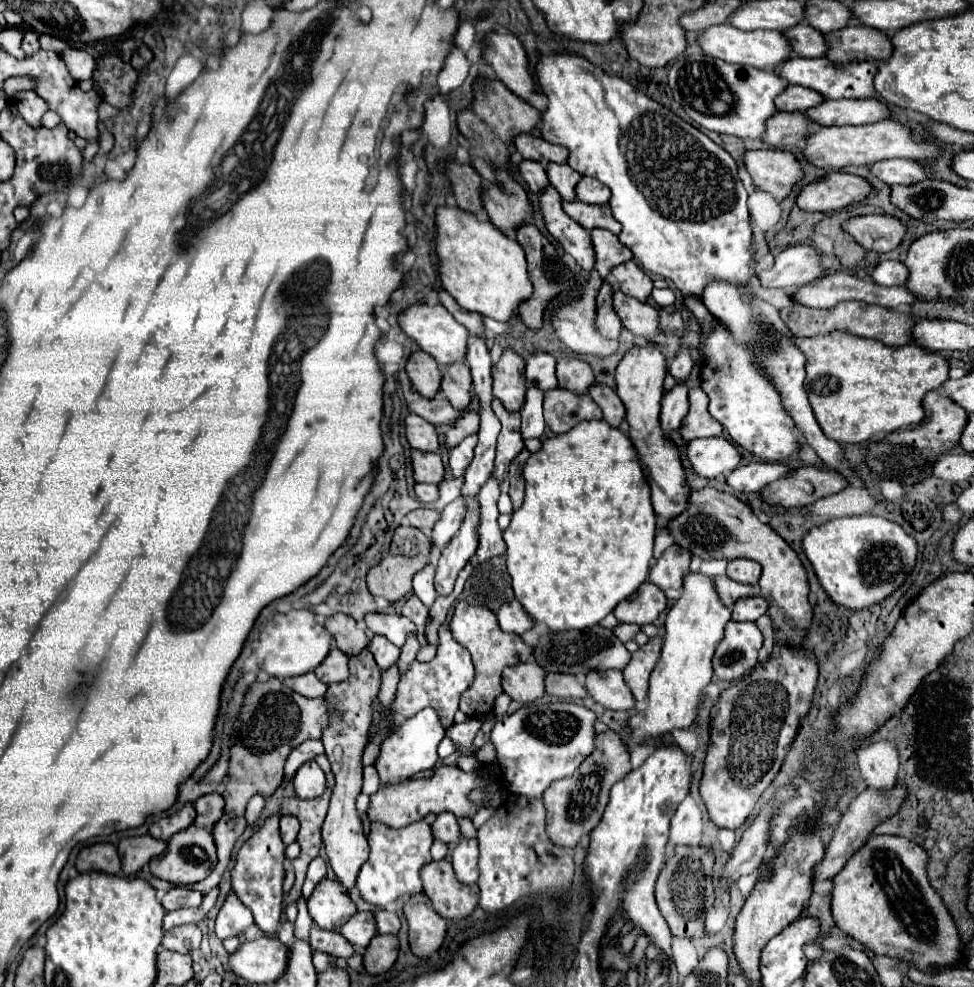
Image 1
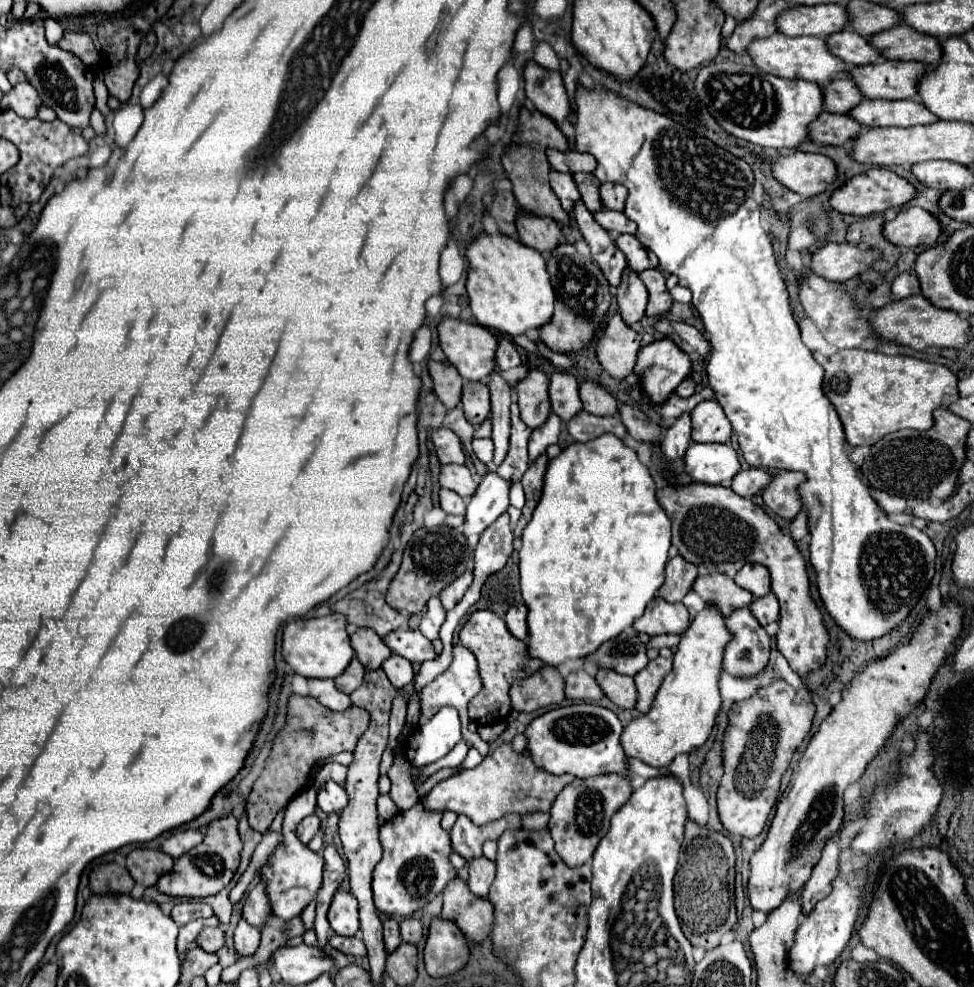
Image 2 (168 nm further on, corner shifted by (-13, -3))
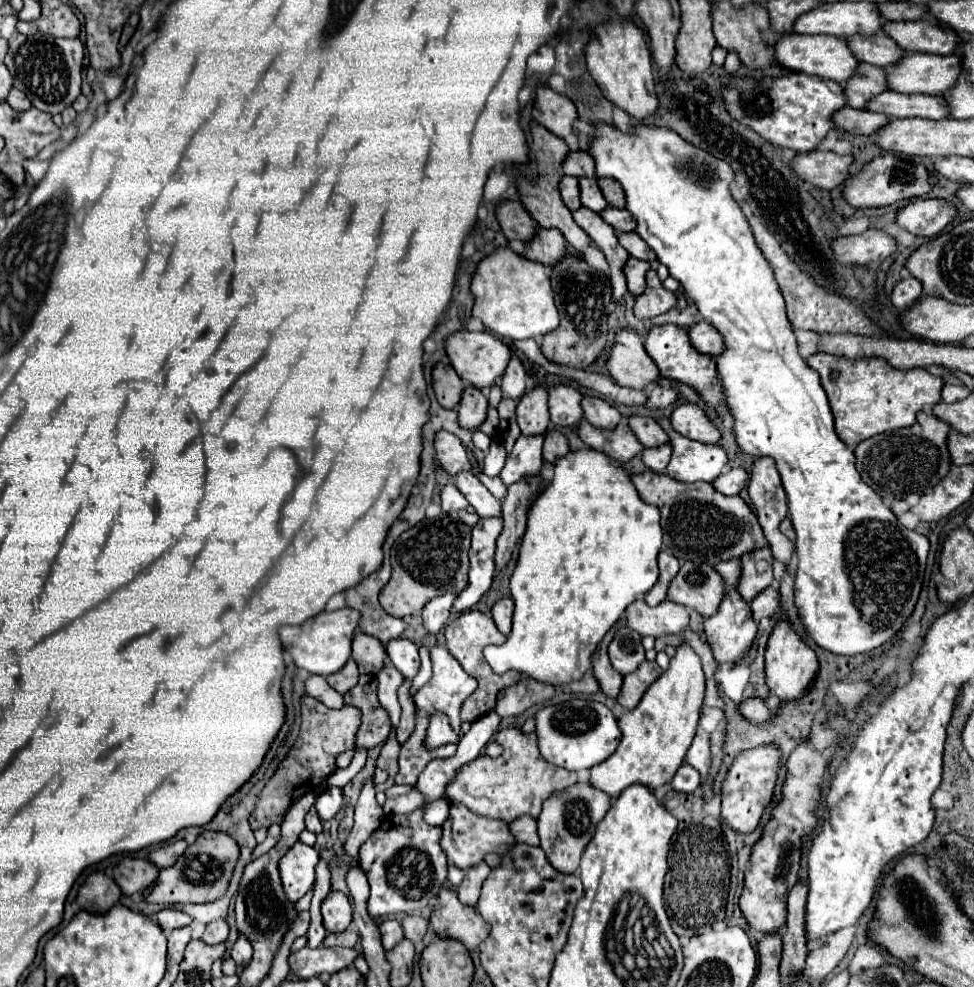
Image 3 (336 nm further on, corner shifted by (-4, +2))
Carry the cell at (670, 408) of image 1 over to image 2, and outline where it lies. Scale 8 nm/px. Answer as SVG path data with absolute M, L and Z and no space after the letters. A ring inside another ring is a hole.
M682 413L674 425L666 429L666 435L662 437L662 451L666 459L674 461L686 453L686 447L690 445L690 433L692 433L692 423L690 423L690 413Z

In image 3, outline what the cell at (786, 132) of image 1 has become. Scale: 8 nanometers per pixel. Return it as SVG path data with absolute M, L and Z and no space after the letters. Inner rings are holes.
M845 106L833 116L833 120L845 132L871 136L889 122L889 116L877 114L877 112L871 112L871 110L855 110L855 108Z

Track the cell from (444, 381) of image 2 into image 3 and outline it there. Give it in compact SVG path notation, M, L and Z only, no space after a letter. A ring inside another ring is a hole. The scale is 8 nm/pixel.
M437 364L433 370L433 390L443 408L455 408L465 390L465 382L451 364Z

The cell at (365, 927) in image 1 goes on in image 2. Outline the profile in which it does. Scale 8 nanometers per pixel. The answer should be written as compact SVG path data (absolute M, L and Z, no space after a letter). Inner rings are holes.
M388 919L384 921L384 945L386 951L392 953L398 945L400 945L400 931L398 931L398 921L396 919Z

